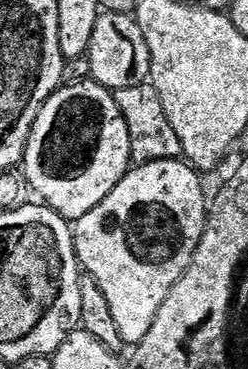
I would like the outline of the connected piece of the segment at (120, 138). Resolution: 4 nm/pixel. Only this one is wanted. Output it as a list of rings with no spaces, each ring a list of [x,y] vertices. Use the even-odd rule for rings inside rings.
[[[93,80],[76,81],[63,84],[46,100],[40,115],[36,115],[36,123],[28,139],[24,172],[35,194],[51,209],[55,209],[67,221],[77,223],[114,190],[116,183],[120,183],[120,179],[124,179],[131,168],[132,147],[128,123],[124,123],[124,115],[120,115],[120,107],[116,107],[111,90]]]

